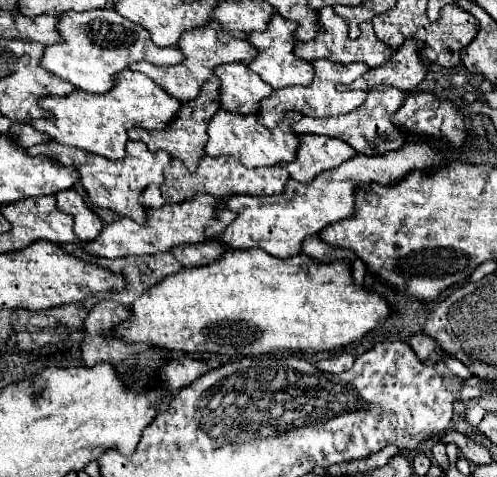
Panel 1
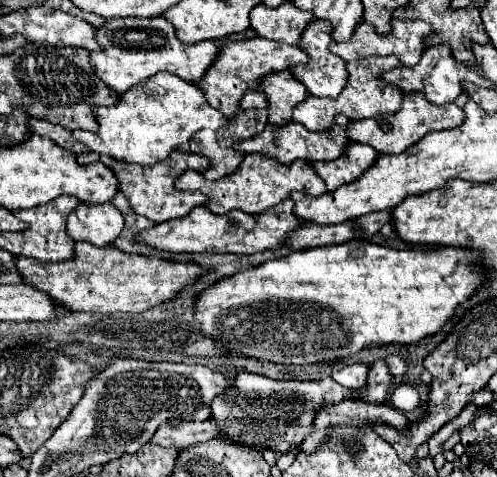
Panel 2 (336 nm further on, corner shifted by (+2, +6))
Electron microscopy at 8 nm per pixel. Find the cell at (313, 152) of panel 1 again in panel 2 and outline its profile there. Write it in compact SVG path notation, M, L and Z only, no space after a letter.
M349 143L343 151L343 157L337 157L335 161L317 161L311 163L311 167L325 181L327 191L335 191L337 187L351 183L365 169L369 169L369 165L375 163L377 155L379 153L375 153L375 149L371 149L369 145Z

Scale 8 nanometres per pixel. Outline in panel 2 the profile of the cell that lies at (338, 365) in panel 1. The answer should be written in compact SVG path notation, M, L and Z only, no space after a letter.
M355 363L355 365L347 365L347 367L343 367L343 369L335 369L335 371L331 373L331 377L333 377L339 385L343 385L343 387L347 387L347 389L361 389L361 387L365 385L367 371L369 371L367 365Z

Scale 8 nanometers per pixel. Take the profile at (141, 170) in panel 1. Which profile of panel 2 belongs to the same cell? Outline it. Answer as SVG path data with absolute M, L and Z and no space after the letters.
M173 151L171 157L151 165L151 167L141 167L141 165L133 165L133 163L125 163L125 161L115 161L107 155L99 155L97 161L103 161L117 177L119 181L119 191L127 197L129 205L133 207L133 211L137 215L143 215L147 217L149 221L153 223L165 223L169 219L177 219L177 217L183 217L187 215L193 207L197 205L203 205L207 197L203 197L201 193L181 193L173 187L173 181L187 169L193 169L193 171L205 171L209 161L207 157L203 155L195 155L195 153L181 153L181 151Z

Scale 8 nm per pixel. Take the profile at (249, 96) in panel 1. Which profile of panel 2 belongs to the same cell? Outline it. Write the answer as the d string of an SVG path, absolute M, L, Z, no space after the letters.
M289 71L267 73L259 79L259 87L267 97L267 121L271 125L287 125L291 121L293 107L309 95L307 89Z

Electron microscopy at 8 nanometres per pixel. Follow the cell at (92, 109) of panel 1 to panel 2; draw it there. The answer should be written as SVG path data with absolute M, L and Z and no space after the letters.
M171 73L151 75L145 83L135 85L127 93L119 95L115 105L93 107L93 113L99 123L99 131L73 131L73 137L85 143L91 151L139 165L163 161L163 157L169 157L173 149L187 143L195 131L203 127L219 129L227 123L227 119L207 103L201 89Z

